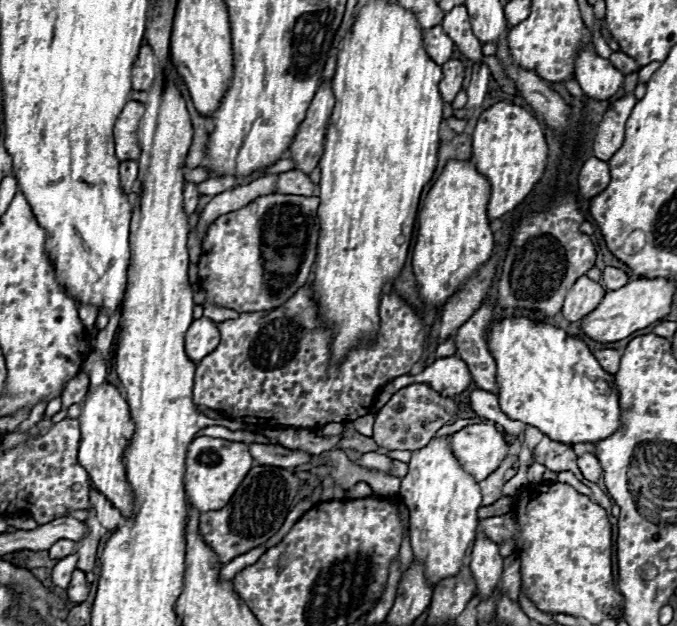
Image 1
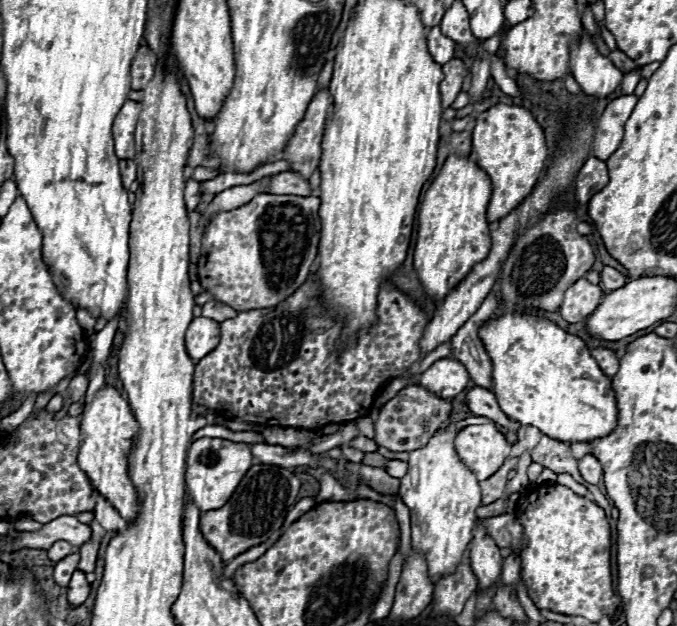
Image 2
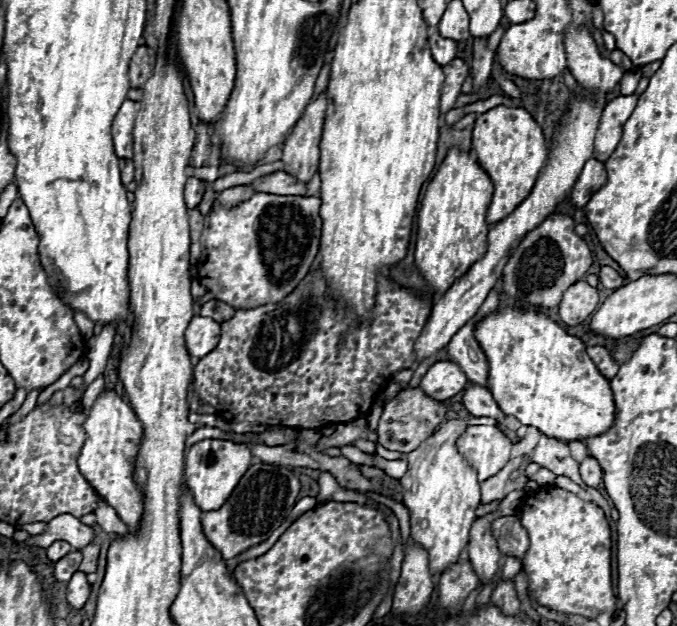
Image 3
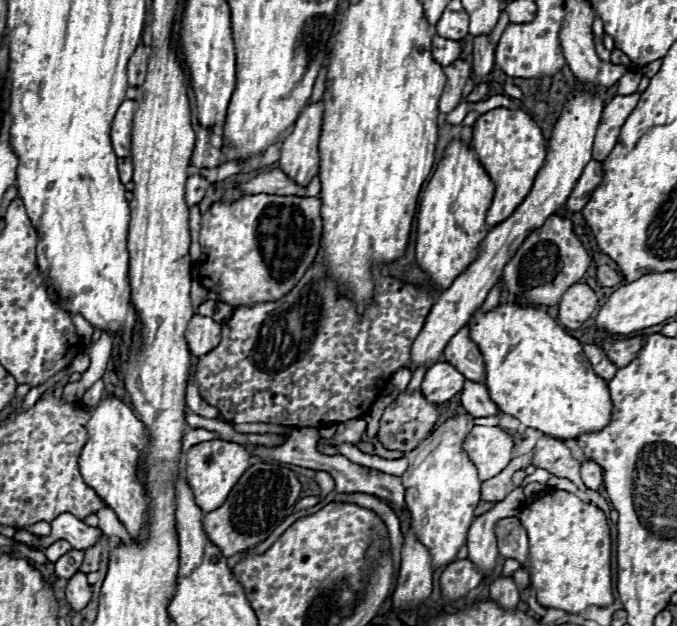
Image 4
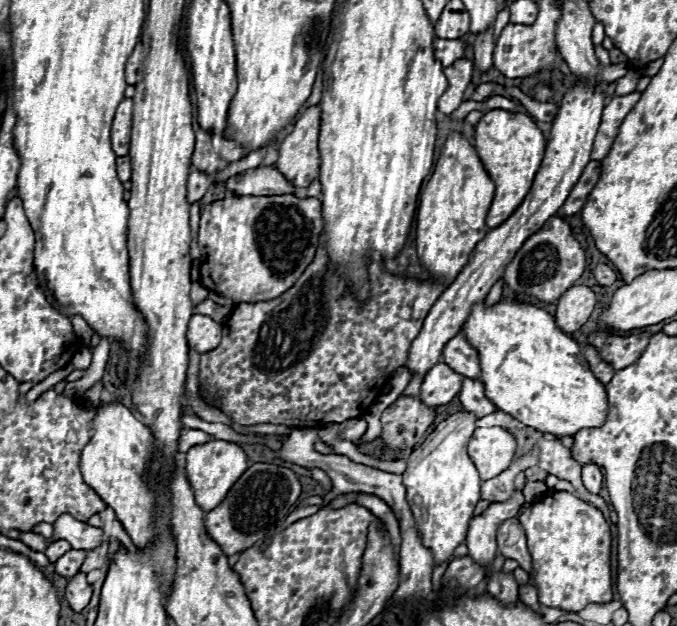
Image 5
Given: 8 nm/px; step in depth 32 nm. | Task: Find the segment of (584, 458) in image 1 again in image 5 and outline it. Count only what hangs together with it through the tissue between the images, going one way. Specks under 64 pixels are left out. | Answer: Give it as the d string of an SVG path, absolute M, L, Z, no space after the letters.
M584 464L582 466L582 480L584 480L584 486L588 492L592 494L598 494L600 488L602 488L602 472L600 472L600 466L596 464Z

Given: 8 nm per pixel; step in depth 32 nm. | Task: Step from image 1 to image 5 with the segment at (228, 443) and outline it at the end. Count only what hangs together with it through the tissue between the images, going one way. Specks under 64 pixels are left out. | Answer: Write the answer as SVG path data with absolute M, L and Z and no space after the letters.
M212 440L212 442L206 442L206 444L192 446L186 452L186 478L188 478L188 482L194 490L196 504L204 512L214 510L224 500L224 494L228 494L228 490L232 488L236 478L240 478L240 474L244 474L246 468L248 468L248 456L234 442Z

